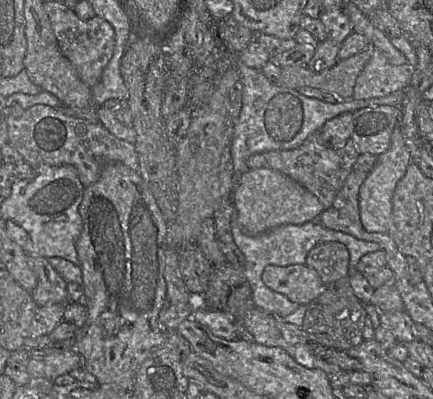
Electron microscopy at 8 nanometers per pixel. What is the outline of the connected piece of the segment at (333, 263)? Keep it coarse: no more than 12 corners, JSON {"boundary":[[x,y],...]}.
{"boundary":[[340,242],[309,251],[306,264],[328,286],[345,277],[350,254]]}

